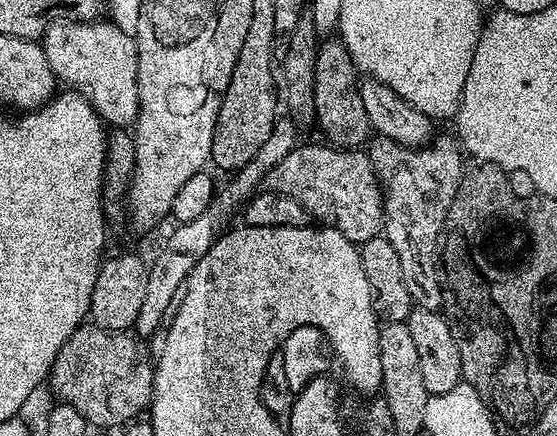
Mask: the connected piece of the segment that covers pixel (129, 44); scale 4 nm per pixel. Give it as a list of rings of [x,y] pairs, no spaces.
[[[56,20],[44,30],[42,45],[44,55],[50,64],[52,73],[61,83],[65,82],[69,91],[80,94],[109,127],[128,128],[135,123],[138,100],[138,60],[136,59],[136,40],[133,35],[122,32],[122,28],[113,26],[111,21],[95,20],[78,22],[73,20]]]

